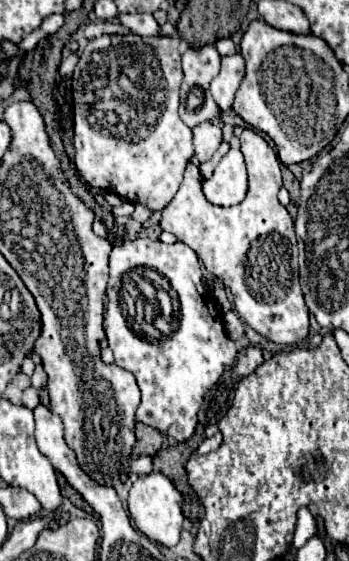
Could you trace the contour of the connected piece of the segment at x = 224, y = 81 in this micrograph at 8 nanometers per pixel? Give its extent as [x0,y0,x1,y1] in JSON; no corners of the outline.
[210,53,244,111]

